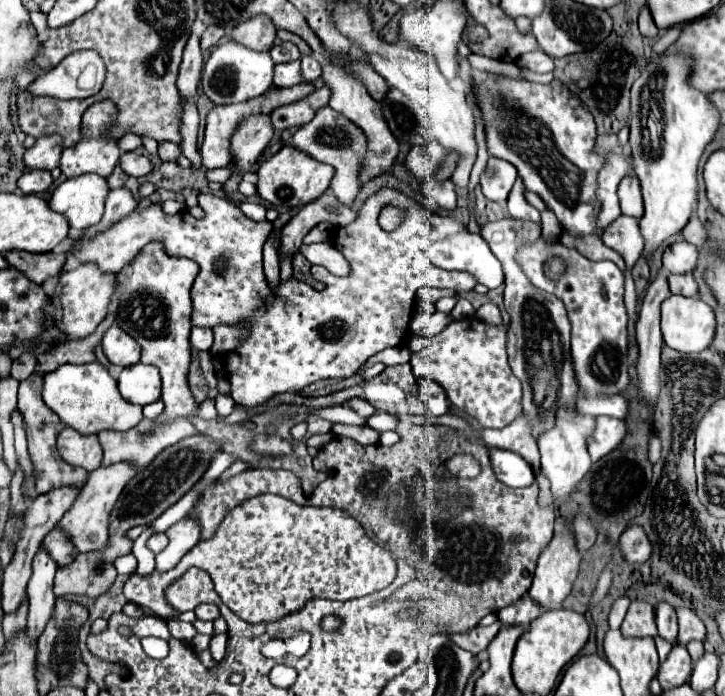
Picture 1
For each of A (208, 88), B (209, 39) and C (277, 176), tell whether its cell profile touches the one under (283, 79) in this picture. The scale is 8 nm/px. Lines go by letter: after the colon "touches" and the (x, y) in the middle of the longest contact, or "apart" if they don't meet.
A: touches (273, 75)
B: apart
C: apart

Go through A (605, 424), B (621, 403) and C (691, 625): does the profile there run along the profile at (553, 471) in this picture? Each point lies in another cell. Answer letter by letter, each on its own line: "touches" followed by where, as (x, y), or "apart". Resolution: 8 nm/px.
A: touches (587, 440)
B: touches (583, 412)
C: apart

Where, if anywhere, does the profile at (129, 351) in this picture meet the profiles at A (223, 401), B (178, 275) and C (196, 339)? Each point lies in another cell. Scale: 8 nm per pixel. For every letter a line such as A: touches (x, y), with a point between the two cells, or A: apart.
A: apart
B: touches (132, 338)
C: apart

